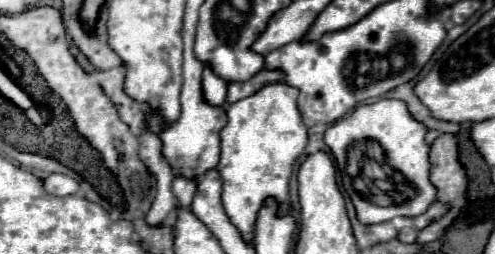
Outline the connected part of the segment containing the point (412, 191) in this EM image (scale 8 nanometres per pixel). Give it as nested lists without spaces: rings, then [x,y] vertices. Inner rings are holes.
[[[381,99],[377,103],[357,107],[349,117],[339,119],[333,125],[329,125],[329,129],[325,131],[325,143],[331,149],[331,153],[335,155],[337,169],[339,169],[339,173],[343,177],[345,191],[349,193],[349,197],[351,197],[351,201],[355,205],[359,223],[363,223],[363,225],[383,223],[383,221],[389,221],[389,219],[393,219],[397,215],[417,217],[435,201],[435,187],[429,183],[429,161],[427,161],[429,145],[425,143],[425,133],[427,133],[427,129],[409,115],[407,105],[403,101],[399,101],[399,99]],[[357,141],[377,141],[381,145],[383,153],[385,153],[385,163],[391,169],[403,173],[405,181],[411,187],[405,185],[401,193],[389,191],[391,201],[385,201],[385,197],[383,197],[383,193],[387,193],[387,191],[375,193],[373,199],[365,199],[363,195],[359,195],[353,189],[353,177],[347,173],[349,143],[357,143]]]

